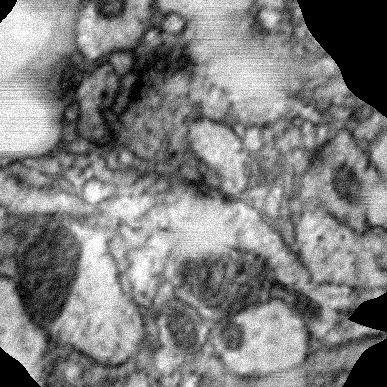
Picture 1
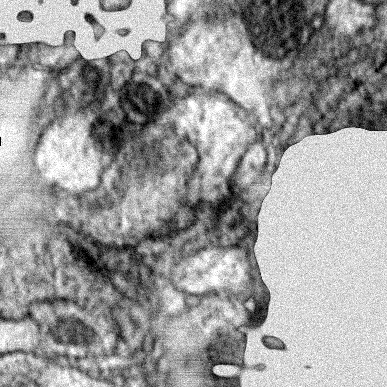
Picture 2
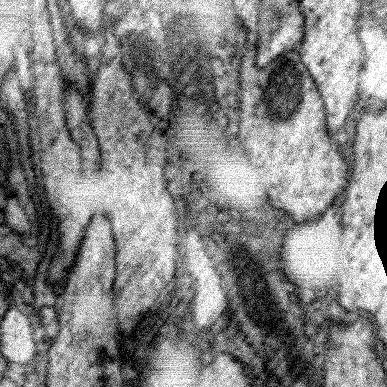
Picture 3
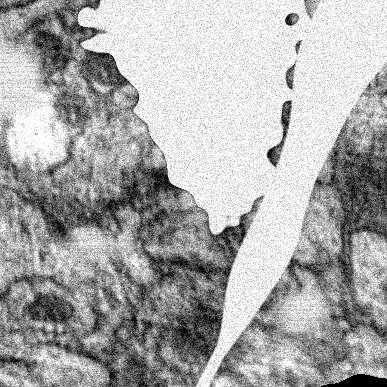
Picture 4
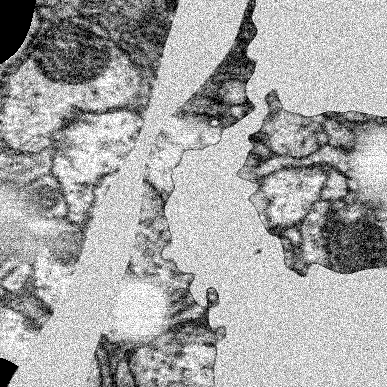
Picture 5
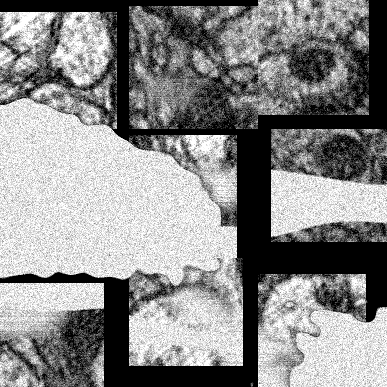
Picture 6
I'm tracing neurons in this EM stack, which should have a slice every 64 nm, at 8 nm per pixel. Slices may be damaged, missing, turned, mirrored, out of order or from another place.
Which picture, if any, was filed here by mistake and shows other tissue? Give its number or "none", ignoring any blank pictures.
3

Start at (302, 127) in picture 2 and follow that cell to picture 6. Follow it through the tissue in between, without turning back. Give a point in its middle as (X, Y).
(21, 343)

